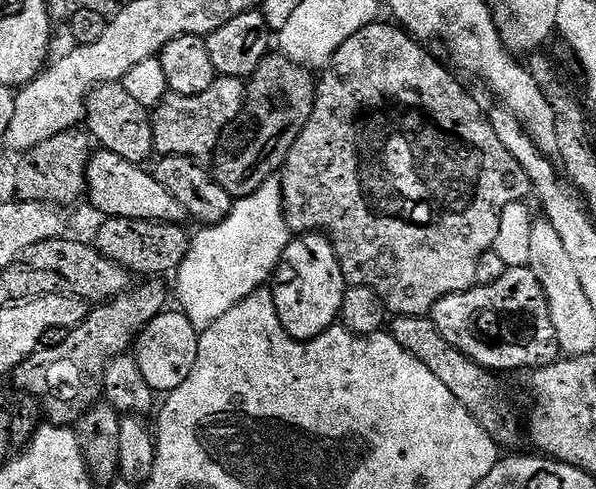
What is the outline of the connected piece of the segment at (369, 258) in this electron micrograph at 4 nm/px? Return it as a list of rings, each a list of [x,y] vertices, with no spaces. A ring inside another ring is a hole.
[[[376,20],[355,32],[335,52],[327,69],[321,74],[322,78],[320,75],[311,120],[307,120],[307,128],[303,128],[299,140],[295,140],[279,174],[281,199],[285,205],[285,222],[294,235],[316,232],[328,238],[335,248],[339,268],[349,286],[371,288],[371,292],[375,292],[384,302],[390,315],[425,316],[432,311],[435,303],[443,300],[443,296],[473,289],[476,264],[484,253],[493,250],[499,236],[499,220],[503,208],[507,208],[507,204],[512,202],[525,202],[530,197],[531,187],[527,172],[523,172],[511,152],[507,152],[507,148],[499,144],[499,136],[495,136],[493,123],[483,113],[483,107],[475,101],[472,93],[461,87],[460,80],[456,78],[458,75],[448,65],[445,67],[443,63],[436,62],[421,47],[424,45],[404,29],[395,24],[384,26],[382,22]]]

